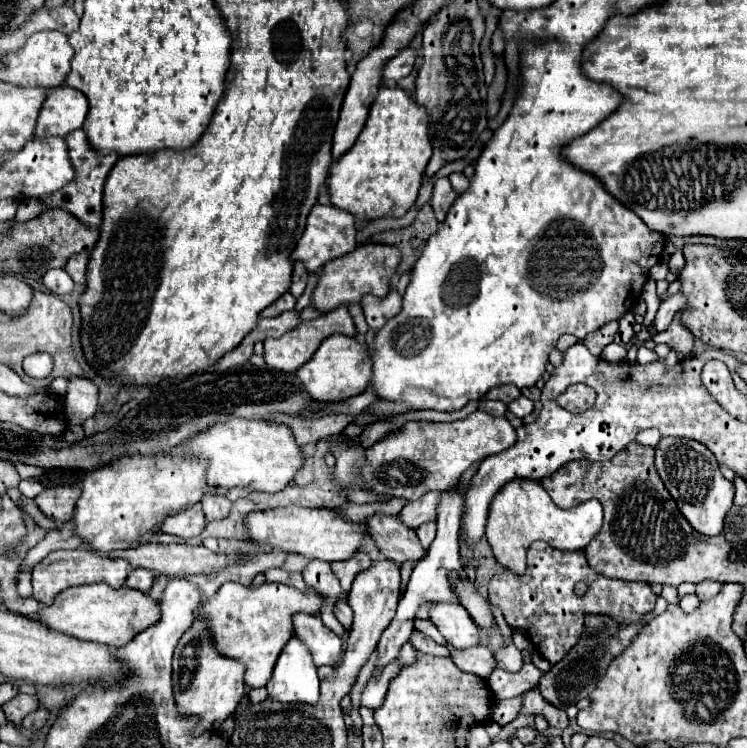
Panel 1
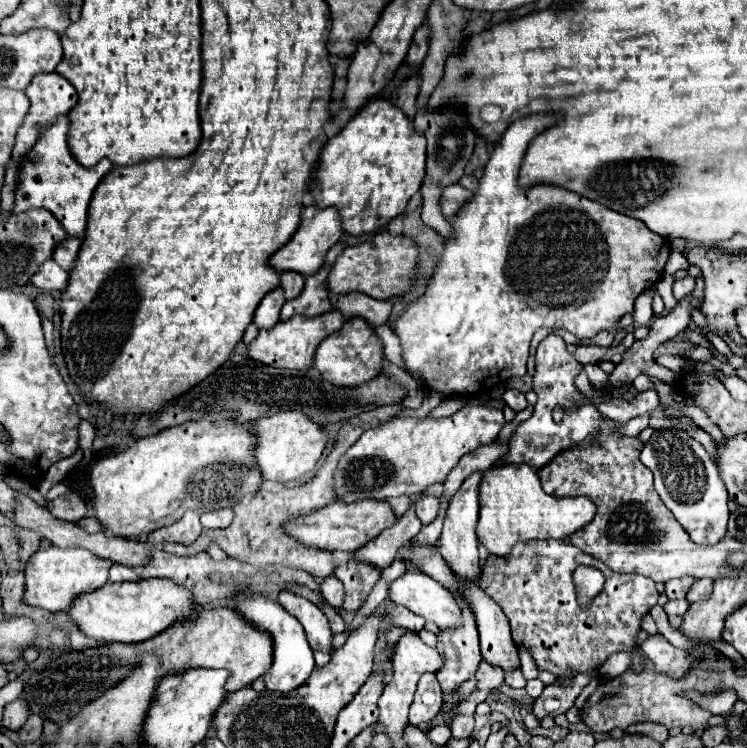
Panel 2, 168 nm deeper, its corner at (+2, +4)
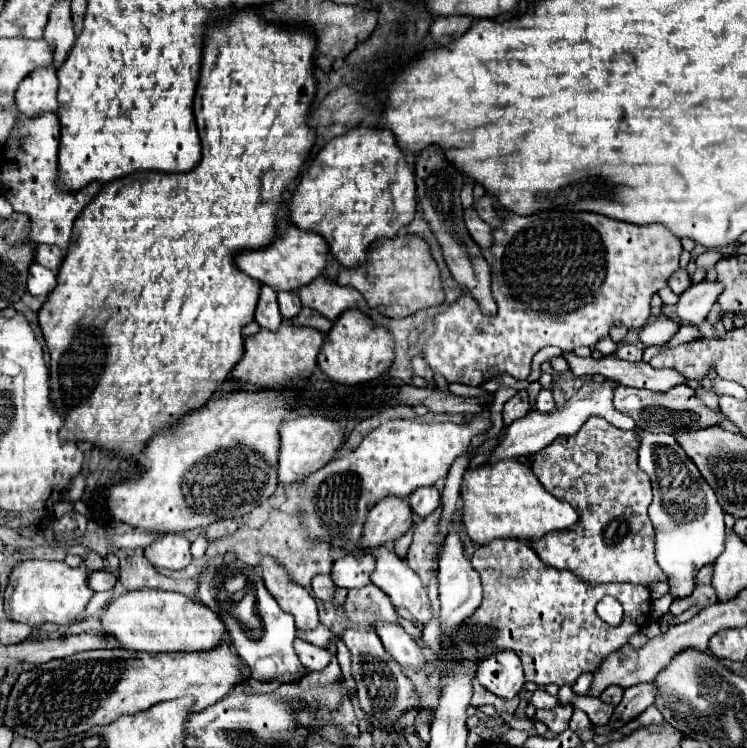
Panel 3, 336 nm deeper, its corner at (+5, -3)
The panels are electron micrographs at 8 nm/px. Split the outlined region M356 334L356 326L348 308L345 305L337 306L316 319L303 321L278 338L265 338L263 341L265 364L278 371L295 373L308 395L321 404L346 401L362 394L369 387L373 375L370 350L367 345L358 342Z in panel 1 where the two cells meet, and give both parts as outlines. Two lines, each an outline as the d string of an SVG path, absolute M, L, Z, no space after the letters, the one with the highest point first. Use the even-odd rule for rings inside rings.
M345 305L337 306L330 312L316 317L316 319L305 320L296 328L282 334L278 338L265 338L263 341L265 364L278 371L296 373L298 368L312 358L323 340L331 337L332 334L344 334L350 337L355 337L357 334L353 318Z
M332 334L323 340L312 358L295 373L308 395L321 404L346 401L362 394L369 387L372 375L373 363L367 345L344 334Z

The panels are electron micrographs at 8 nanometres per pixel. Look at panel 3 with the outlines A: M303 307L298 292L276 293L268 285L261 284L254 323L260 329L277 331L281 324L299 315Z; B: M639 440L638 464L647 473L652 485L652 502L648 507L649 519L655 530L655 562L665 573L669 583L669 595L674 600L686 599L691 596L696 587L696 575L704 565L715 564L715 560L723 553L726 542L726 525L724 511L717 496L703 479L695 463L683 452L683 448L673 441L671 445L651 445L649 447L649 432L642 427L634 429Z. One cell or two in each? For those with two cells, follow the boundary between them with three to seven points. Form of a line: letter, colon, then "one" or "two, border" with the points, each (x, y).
A: two, border (278, 293), (276, 295), (277, 305), (280, 315), (286, 321)
B: one

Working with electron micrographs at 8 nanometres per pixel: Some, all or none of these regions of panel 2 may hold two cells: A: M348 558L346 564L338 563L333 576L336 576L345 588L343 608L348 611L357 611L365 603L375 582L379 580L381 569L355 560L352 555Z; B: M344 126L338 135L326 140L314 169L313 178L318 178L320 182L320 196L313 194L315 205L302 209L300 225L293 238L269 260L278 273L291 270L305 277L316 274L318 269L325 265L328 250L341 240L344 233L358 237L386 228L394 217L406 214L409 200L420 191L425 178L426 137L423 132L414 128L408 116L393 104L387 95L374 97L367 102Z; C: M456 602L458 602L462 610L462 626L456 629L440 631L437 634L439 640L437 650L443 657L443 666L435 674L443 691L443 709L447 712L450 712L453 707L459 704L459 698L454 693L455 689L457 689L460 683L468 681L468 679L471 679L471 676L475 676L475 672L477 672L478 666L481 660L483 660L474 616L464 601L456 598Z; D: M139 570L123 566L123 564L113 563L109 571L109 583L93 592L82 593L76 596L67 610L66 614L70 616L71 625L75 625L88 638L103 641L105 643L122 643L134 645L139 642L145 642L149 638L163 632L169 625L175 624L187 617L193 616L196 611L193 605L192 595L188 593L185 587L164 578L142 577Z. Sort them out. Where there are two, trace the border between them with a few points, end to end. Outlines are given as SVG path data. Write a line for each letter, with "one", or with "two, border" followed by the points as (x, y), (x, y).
A: one
B: two, border (314, 205), (320, 207), (331, 205), (335, 207), (339, 212), (341, 228), (345, 232)
C: one
D: two, border (142, 578), (135, 581), (109, 583)

